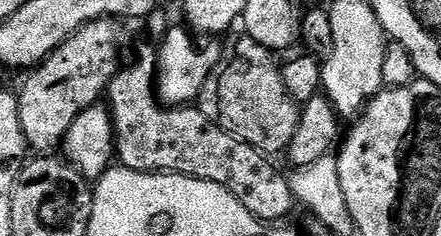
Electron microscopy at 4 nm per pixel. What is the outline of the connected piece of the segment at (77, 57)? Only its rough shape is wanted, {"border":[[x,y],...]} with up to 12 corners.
{"border":[[90,21],[17,92],[27,148],[53,152],[118,74],[127,24]]}

